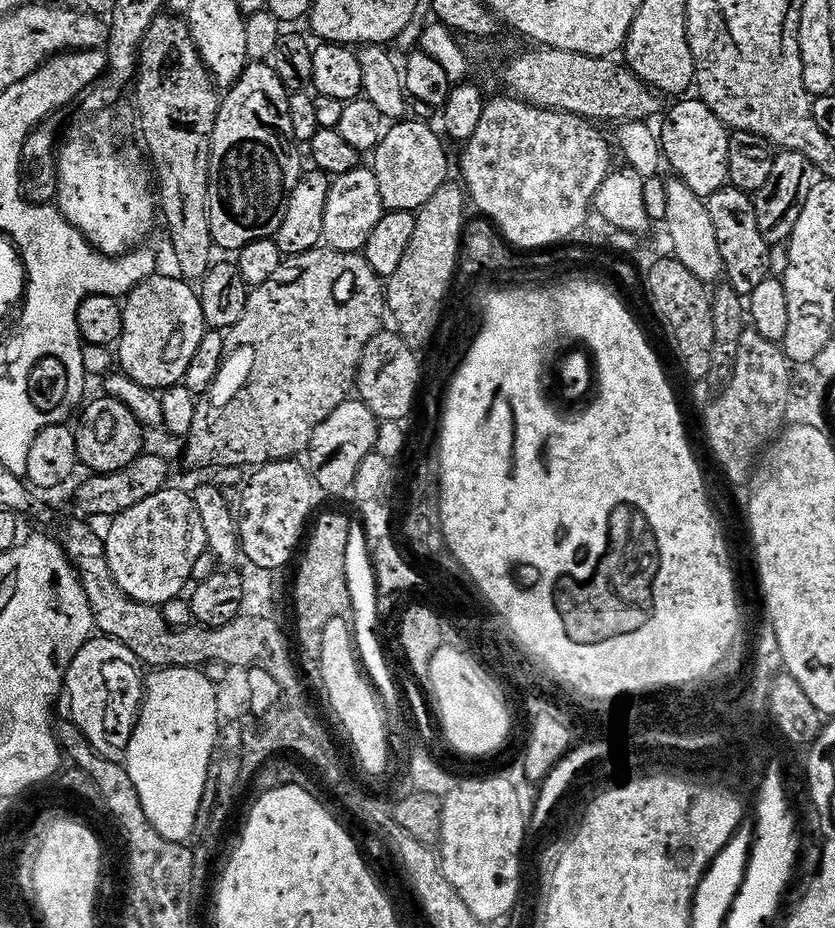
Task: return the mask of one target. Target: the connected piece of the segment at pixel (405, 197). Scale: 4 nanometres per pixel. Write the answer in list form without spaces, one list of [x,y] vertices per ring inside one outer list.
[[[418,120],[400,122],[383,133],[372,156],[372,169],[385,211],[415,213],[449,179],[448,154],[439,136]]]

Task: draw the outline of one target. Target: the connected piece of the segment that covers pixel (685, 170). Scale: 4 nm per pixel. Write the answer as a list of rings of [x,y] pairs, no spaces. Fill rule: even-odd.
[[[680,98],[673,103],[677,104],[669,110],[668,117],[664,120],[664,129],[659,129],[658,135],[660,137],[662,156],[667,167],[669,164],[676,171],[673,173],[679,180],[686,182],[686,186],[690,186],[690,190],[694,190],[694,194],[707,198],[729,183],[727,152],[730,129],[704,105],[703,100],[699,98],[693,98],[693,100],[684,99],[688,98]]]

